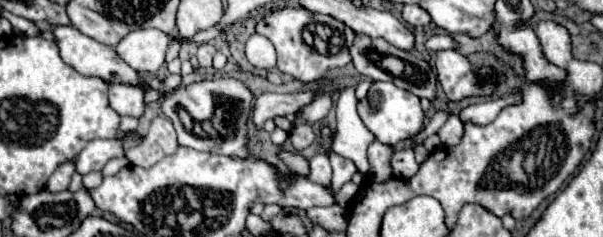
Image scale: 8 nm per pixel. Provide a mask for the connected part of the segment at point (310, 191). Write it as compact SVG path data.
M301 177L301 181L297 181L297 185L293 185L293 189L289 189L289 197L285 197L285 201L289 201L289 205L297 205L301 209L335 205L335 197L329 193L329 189L325 189L323 185L305 181L305 177Z

